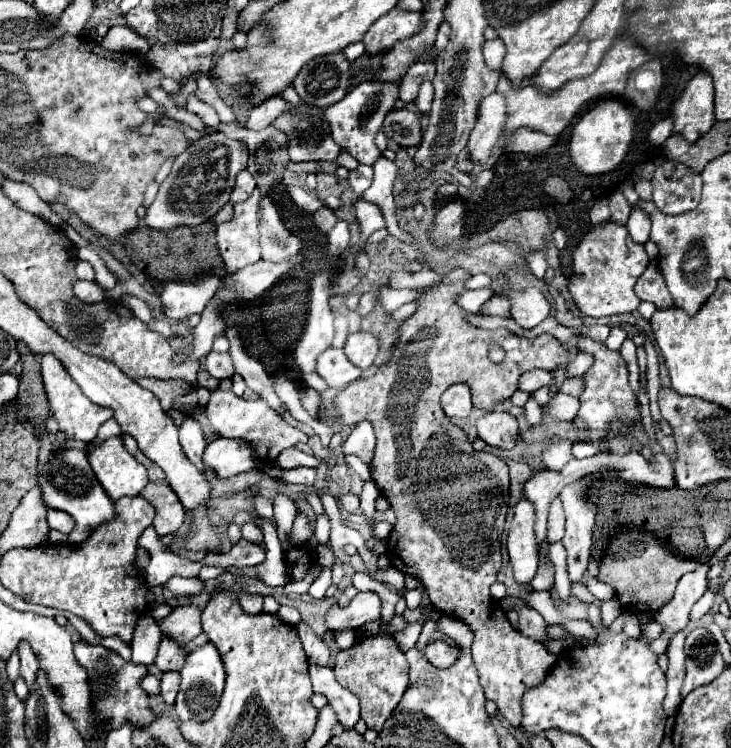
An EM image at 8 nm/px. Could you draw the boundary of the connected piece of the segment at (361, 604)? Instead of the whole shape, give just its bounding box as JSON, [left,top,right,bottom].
[325,592,381,632]

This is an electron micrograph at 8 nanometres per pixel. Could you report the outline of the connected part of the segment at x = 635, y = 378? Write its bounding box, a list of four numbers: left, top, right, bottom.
[621,338,640,397]

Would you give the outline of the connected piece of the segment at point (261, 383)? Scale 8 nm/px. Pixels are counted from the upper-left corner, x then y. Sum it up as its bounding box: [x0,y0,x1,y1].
[225,326,283,416]

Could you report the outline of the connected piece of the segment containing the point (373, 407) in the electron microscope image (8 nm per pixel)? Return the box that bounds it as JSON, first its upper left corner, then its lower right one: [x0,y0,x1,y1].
[333,268,569,728]

